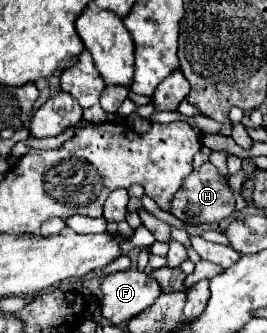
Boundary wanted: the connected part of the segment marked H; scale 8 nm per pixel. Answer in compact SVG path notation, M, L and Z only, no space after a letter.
M208 161L202 163L198 169L194 169L182 181L180 189L174 193L174 199L170 203L170 213L188 225L212 225L234 213L234 195L228 189L226 179L220 177L216 167Z

